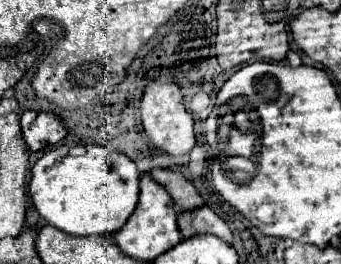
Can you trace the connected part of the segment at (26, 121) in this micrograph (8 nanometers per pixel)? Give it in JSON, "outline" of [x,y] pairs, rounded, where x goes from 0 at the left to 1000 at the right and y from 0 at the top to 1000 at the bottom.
{"outline":[[[82,413],[65,428],[65,504],[76,549],[158,557],[199,511],[199,481],[158,428]]]}

